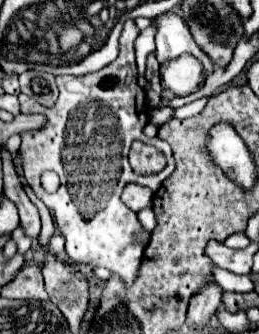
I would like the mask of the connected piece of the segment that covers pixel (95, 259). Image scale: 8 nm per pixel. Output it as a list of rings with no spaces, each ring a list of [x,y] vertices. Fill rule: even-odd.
[[[127,20],[119,38],[121,54],[117,60],[99,72],[81,78],[59,76],[59,98],[49,110],[37,110],[37,102],[33,98],[19,94],[23,114],[41,112],[49,120],[41,130],[21,132],[27,184],[55,216],[55,224],[67,240],[67,256],[77,264],[109,268],[111,274],[121,276],[125,286],[131,286],[139,274],[145,244],[137,240],[137,234],[143,232],[143,226],[137,218],[137,212],[131,212],[131,208],[121,202],[121,190],[127,182],[139,182],[155,192],[175,168],[169,144],[163,140],[149,140],[143,134],[149,114],[145,108],[145,90],[137,84],[133,50],[137,36],[139,28],[135,26],[135,20]],[[135,140],[159,148],[167,158],[167,166],[155,174],[137,174],[129,166],[127,158]],[[45,170],[53,170],[61,178],[61,188],[55,194],[41,186],[41,174]],[[77,182],[91,182],[91,188],[73,188]]]

